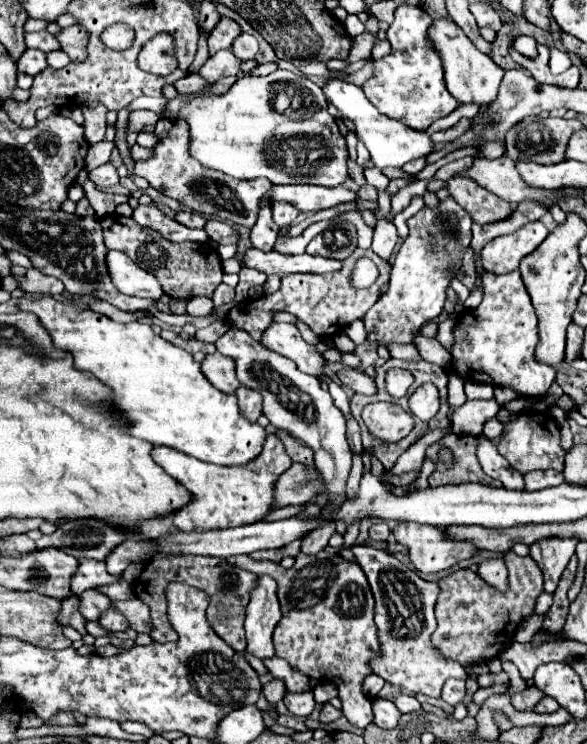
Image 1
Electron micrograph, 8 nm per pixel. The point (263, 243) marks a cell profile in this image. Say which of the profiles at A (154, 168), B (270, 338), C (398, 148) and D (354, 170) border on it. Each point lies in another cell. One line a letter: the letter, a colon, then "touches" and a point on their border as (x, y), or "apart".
A: touches (257, 217)
B: apart
C: apart
D: apart

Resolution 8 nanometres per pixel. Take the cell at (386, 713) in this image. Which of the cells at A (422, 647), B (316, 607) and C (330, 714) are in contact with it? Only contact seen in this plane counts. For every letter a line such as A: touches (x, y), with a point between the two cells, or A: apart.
A: apart
B: touches (372, 712)
C: apart

